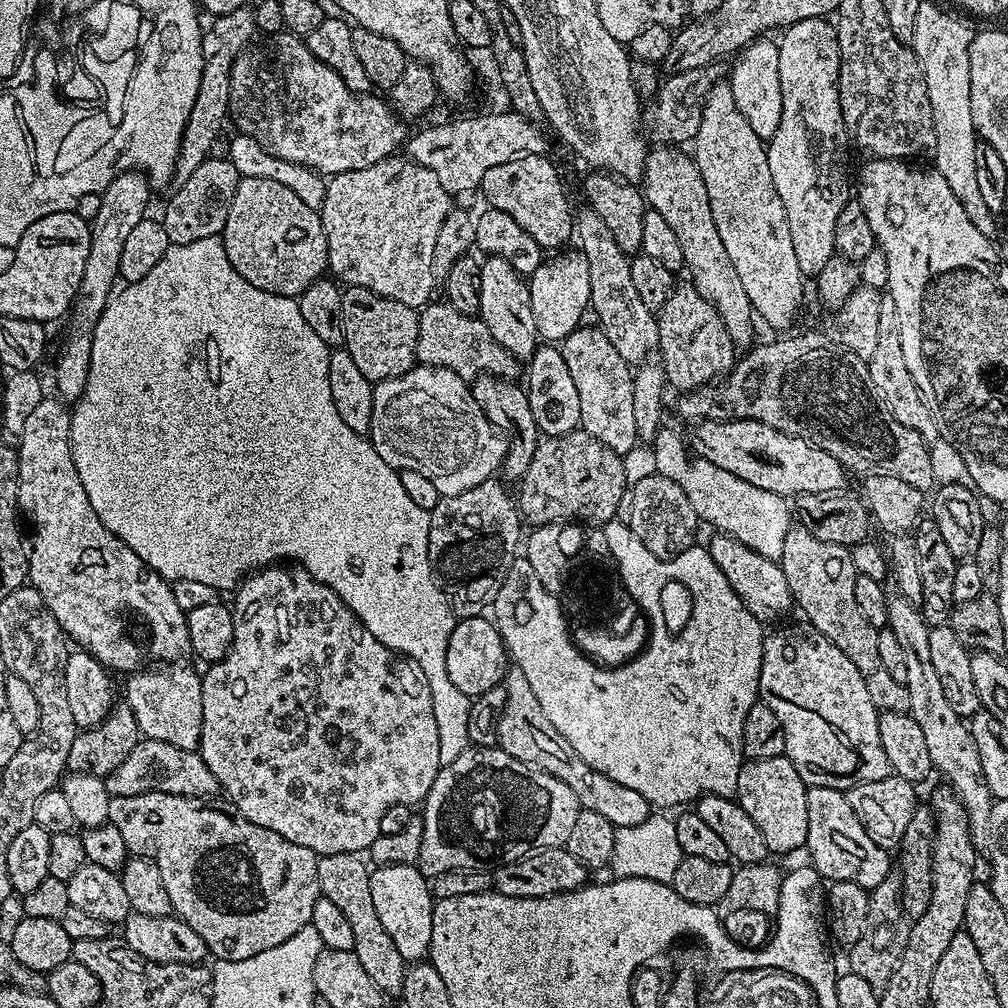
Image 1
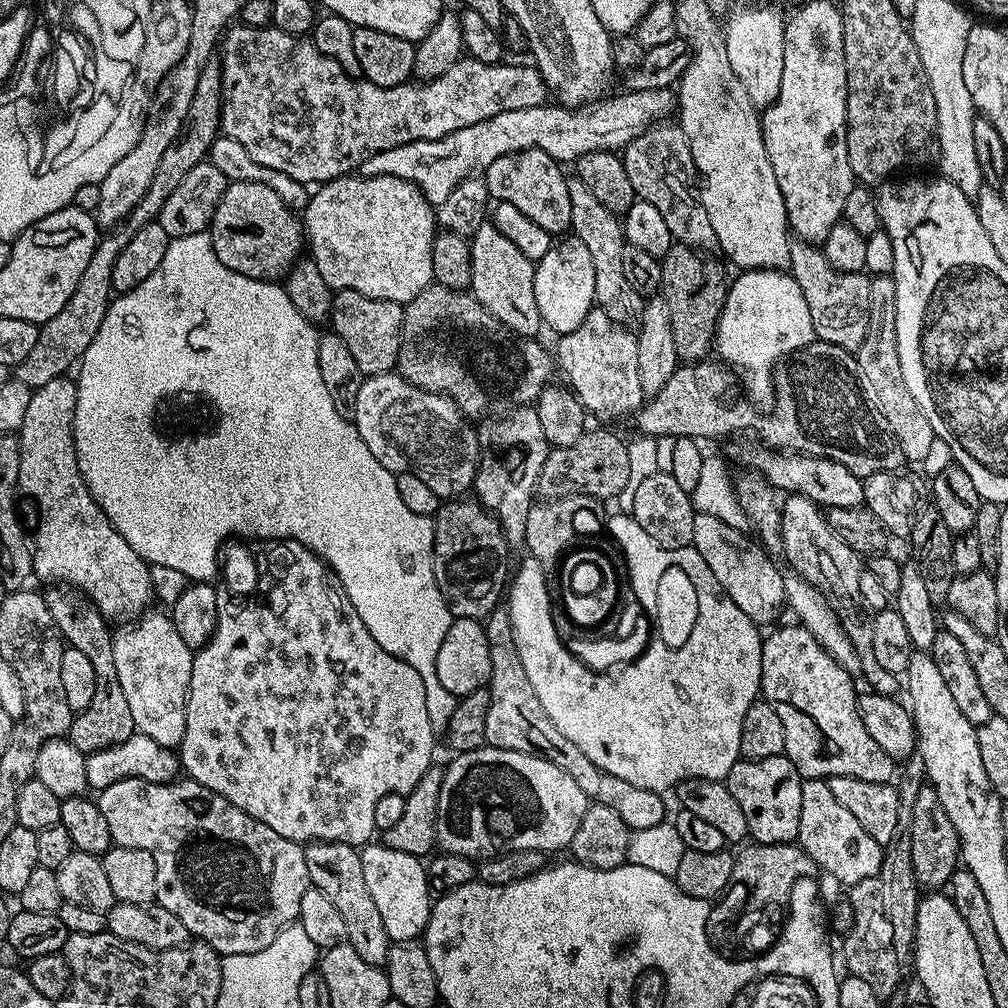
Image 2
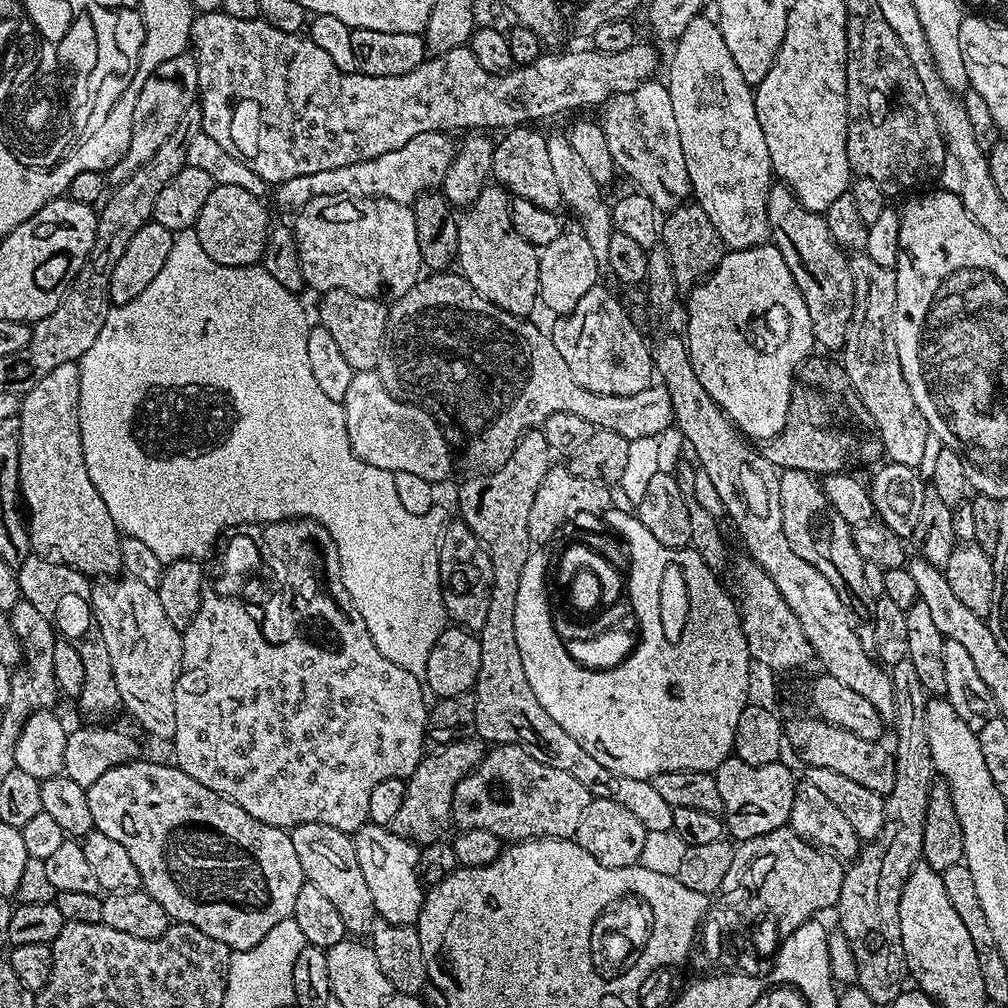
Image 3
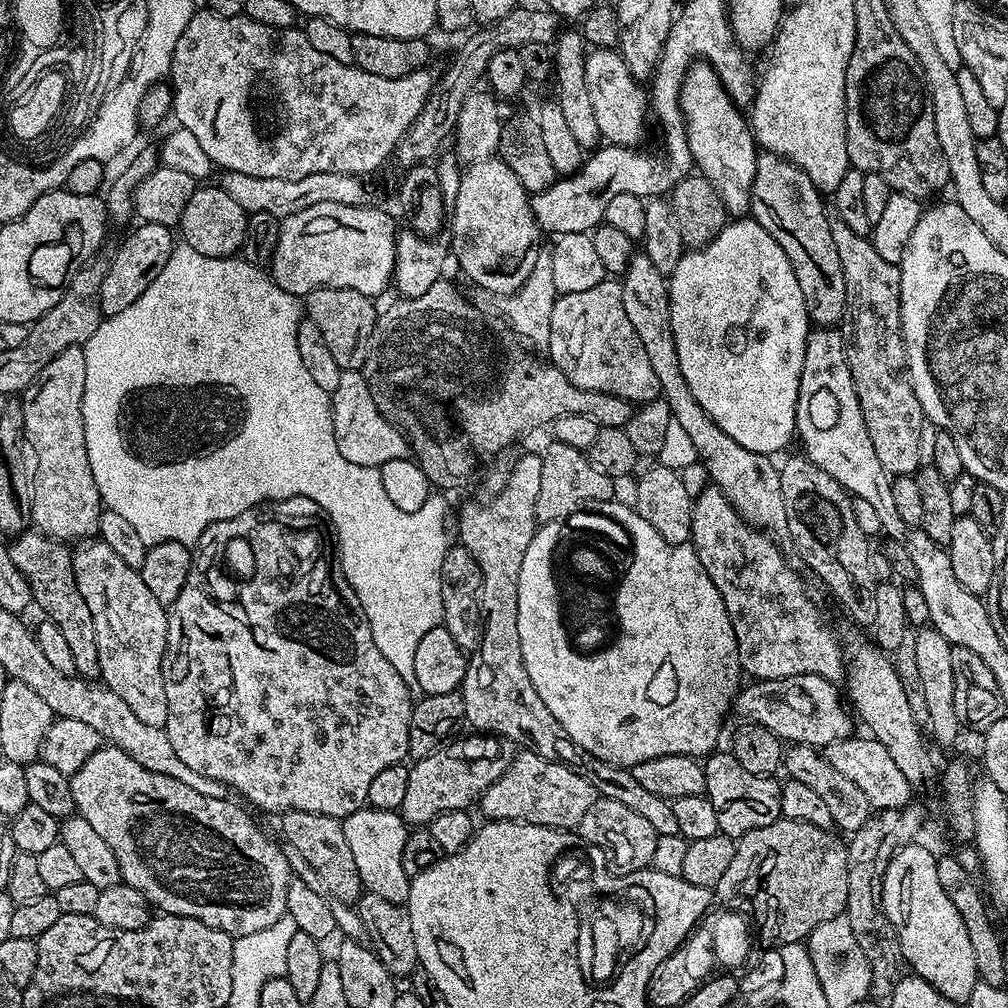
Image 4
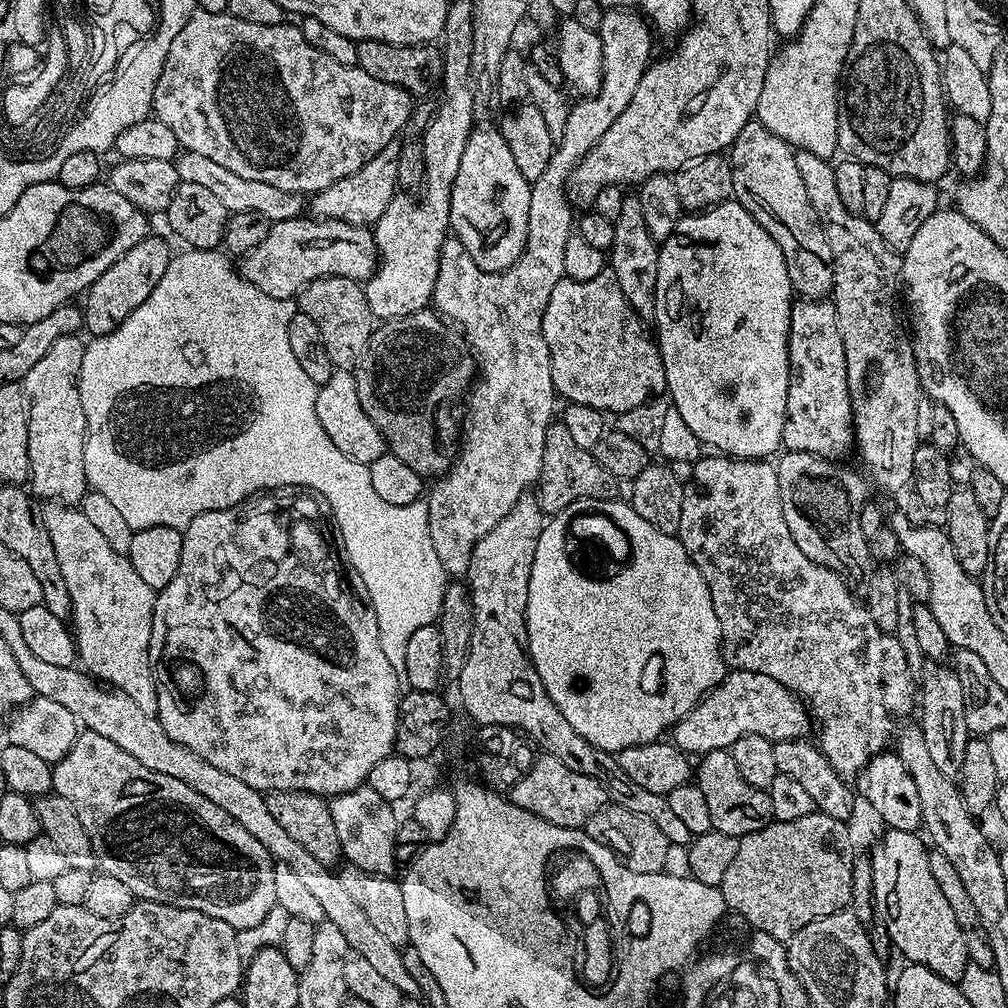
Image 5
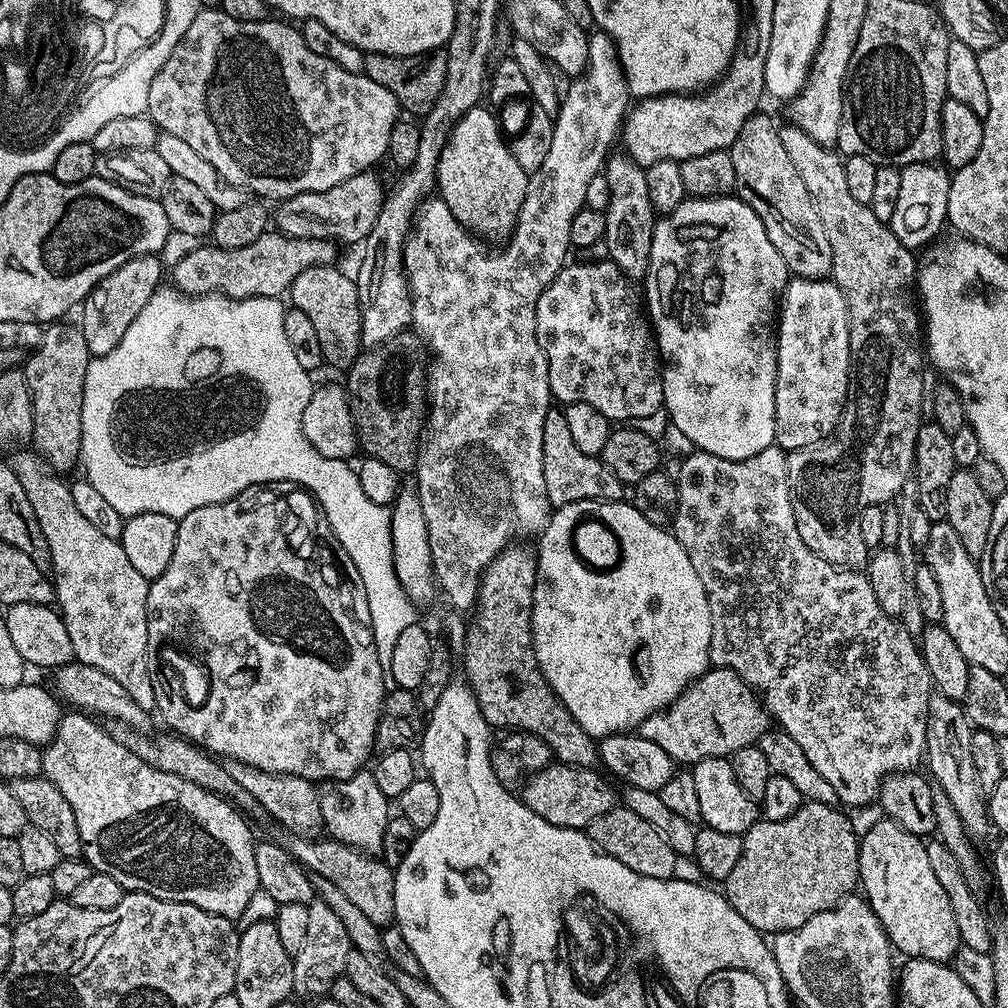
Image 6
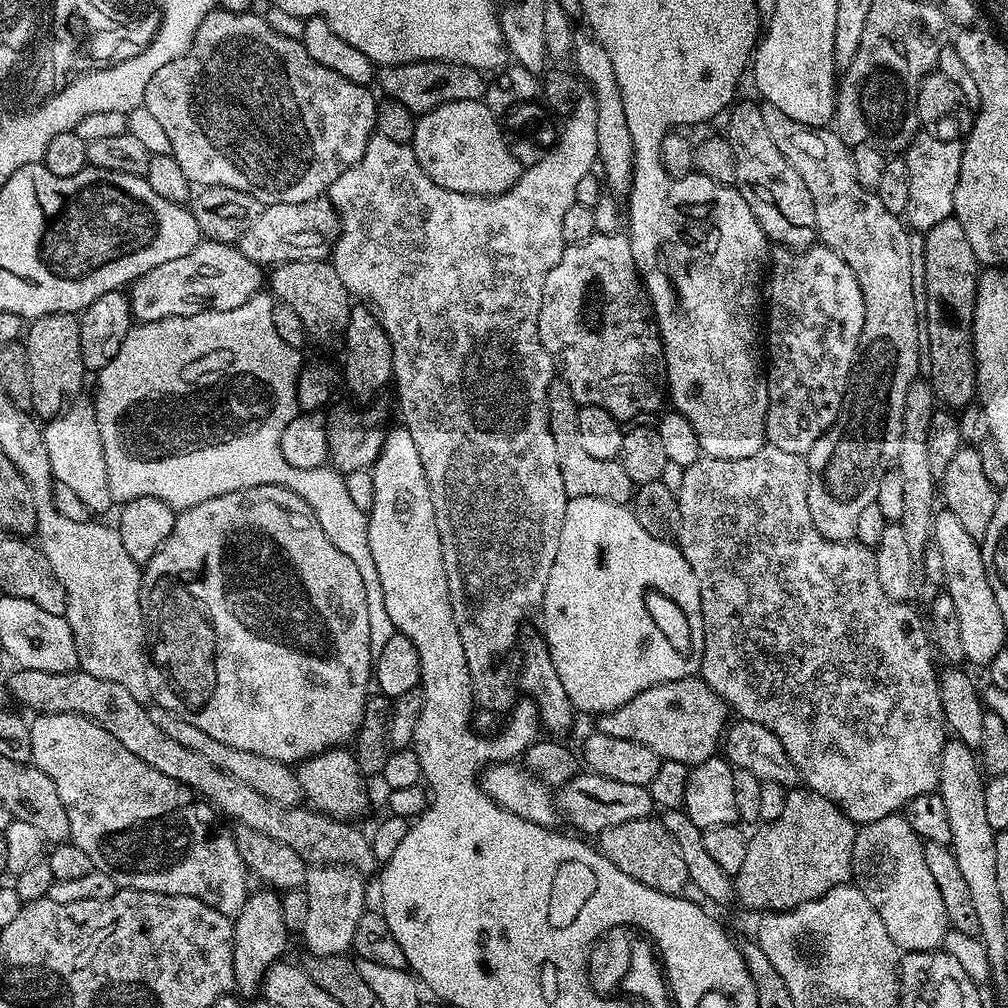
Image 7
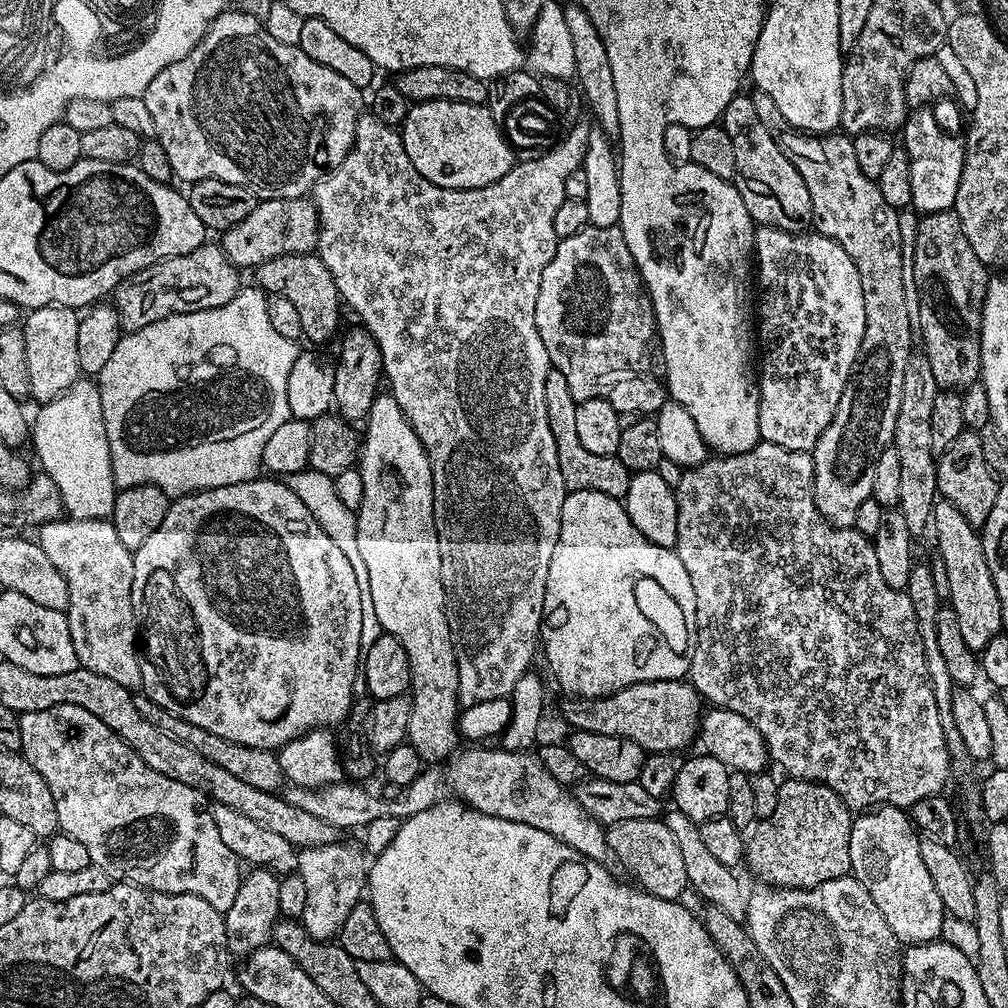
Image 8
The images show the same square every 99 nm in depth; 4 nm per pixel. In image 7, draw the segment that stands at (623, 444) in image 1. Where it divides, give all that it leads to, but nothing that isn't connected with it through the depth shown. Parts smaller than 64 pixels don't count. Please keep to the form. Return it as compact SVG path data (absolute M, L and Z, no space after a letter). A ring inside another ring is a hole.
M597 234L591 236L586 242L569 244L565 247L558 266L554 266L550 274L546 274L546 282L542 286L542 310L538 310L538 334L559 379L564 380L566 386L570 388L570 394L576 399L577 405L602 406L602 410L609 412L616 420L631 422L636 414L656 414L665 407L663 404L664 400L666 404L668 370L664 362L664 341L660 339L660 327L656 325L656 313L652 310L652 299L648 296L648 289L644 287L644 281L634 262L631 239L627 235L620 235Z

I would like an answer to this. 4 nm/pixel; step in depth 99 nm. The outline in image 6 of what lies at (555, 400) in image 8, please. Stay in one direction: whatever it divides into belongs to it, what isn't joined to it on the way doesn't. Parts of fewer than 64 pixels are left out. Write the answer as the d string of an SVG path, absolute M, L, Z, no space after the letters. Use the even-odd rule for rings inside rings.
M559 407L548 409L546 422L542 422L542 470L546 474L546 492L554 506L573 504L583 500L620 502L625 499L626 485L604 465L603 459L582 454L570 435L570 422Z

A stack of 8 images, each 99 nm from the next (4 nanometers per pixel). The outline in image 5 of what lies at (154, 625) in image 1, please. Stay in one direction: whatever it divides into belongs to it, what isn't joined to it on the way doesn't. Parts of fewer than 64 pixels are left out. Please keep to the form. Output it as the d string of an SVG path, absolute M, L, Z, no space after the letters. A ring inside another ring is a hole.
M79 335L58 338L58 342L46 350L46 355L22 381L28 395L31 491L41 501L48 502L55 498L59 503L69 506L79 505L84 493L89 491L84 465L84 439L88 431L86 410L82 410L80 393L80 371L86 344L80 339Z

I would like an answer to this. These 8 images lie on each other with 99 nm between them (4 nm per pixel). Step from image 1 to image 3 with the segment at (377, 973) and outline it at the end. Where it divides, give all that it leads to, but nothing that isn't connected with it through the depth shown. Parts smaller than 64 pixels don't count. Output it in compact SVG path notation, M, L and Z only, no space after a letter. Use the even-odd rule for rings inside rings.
M306 822L291 829L294 850L298 854L298 862L302 862L302 870L307 883L313 884L338 910L342 918L345 933L360 938L371 933L372 924L378 918L374 898L370 898L370 886L366 886L366 877L362 875L362 866L358 866L358 854L354 854L352 836L342 830L334 830L334 826L322 826L322 822Z

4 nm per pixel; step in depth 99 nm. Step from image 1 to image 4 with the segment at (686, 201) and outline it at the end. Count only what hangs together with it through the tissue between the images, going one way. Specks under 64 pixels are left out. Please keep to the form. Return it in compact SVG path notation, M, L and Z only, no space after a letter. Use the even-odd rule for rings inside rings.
M592 48L585 55L585 85L590 94L598 120L598 130L608 144L639 145L644 136L644 119L650 116L650 96L645 85L633 80L632 72L619 51L610 48Z

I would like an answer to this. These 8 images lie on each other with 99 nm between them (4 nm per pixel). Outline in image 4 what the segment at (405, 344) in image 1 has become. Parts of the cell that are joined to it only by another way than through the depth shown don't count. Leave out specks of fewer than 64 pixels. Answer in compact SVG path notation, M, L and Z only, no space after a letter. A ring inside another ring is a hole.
M319 288L303 297L302 308L306 319L318 326L334 362L338 362L340 369L345 372L361 371L368 357L378 315L378 308L372 304L375 304L373 297L345 288Z

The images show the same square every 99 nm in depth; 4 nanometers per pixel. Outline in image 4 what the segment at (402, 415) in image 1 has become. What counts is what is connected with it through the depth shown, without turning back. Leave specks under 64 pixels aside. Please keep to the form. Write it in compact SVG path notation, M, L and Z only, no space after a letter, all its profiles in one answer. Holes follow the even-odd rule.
M341 371L338 386L330 394L332 401L332 425L334 438L338 442L338 450L346 462L354 462L358 466L379 468L386 462L394 462L394 458L408 456L410 445L408 437L400 429L395 428L374 406L374 398L370 398L368 381L363 371Z

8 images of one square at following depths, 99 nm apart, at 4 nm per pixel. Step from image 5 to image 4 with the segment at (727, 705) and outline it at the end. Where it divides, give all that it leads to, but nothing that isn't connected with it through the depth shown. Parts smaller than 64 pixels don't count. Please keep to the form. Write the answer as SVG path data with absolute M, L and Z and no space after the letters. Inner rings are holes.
M794 674L793 676L777 676L774 680L762 680L757 679L755 682L752 682L752 685L741 687L737 697L736 703L734 705L735 711L738 713L740 711L740 720L744 722L751 722L754 724L761 724L766 726L766 730L770 730L774 735L776 735L781 742L791 742L792 744L810 744L813 746L823 746L826 744L833 744L836 740L847 740L853 735L852 732L852 720L854 724L854 716L851 711L848 712L844 709L844 704L846 706L845 697L842 695L841 689L840 692L836 689L837 685L831 680L822 678L818 674Z

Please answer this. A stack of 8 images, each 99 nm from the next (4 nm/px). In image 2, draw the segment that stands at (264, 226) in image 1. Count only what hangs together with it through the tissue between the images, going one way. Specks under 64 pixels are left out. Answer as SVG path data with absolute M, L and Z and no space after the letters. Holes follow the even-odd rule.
M233 180L229 183L222 202L218 202L218 210L214 210L210 235L218 262L255 280L276 282L287 276L306 248L301 217L262 182Z

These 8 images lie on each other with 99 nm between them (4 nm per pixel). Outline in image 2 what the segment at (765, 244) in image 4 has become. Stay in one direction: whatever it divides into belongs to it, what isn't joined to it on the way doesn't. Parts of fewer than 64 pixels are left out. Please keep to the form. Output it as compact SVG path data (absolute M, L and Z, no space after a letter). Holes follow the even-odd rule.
M754 268L751 270L744 270L739 273L740 277L736 281L731 281L728 284L728 293L724 299L722 306L722 314L720 321L716 327L716 339L714 341L714 352L727 367L731 368L736 373L747 397L757 406L765 406L764 404L771 405L776 395L776 388L772 385L772 373L776 370L776 365L781 363L785 358L797 352L799 348L804 348L812 343L814 333L812 330L812 323L810 322L810 306L806 306L806 294L802 294L802 286L798 286L798 282L787 271L777 270L775 268Z

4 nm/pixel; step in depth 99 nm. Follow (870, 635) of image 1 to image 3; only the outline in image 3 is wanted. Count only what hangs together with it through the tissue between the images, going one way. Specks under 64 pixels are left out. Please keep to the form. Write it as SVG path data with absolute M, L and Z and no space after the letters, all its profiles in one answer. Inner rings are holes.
M785 468L780 472L780 497L782 526L790 546L794 546L794 554L806 558L806 562L838 590L838 598L842 598L857 621L867 621L874 611L874 598L870 590L866 590L864 560L854 546L852 528L842 514L830 506L830 498L826 498L821 481L813 473Z

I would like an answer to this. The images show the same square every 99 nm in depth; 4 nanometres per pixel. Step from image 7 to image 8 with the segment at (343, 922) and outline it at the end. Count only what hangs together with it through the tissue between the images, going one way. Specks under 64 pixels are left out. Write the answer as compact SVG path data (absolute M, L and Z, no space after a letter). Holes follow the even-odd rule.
M334 843L301 847L296 858L296 871L306 881L306 910L302 923L316 940L331 941L337 937L342 922L346 922L350 910L361 903L366 892L370 860L363 847Z

